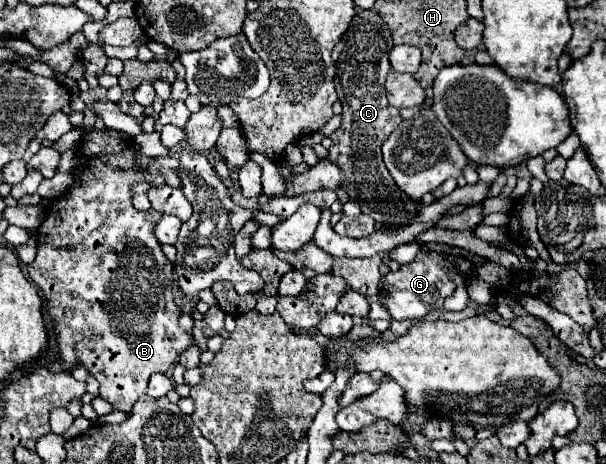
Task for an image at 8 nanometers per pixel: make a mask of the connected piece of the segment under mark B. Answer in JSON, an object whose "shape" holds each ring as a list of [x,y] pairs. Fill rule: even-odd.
{"shape":[[[92,129],[90,141],[80,143],[78,149],[88,149],[82,155],[84,181],[74,171],[76,183],[50,203],[46,219],[38,227],[36,259],[26,265],[26,269],[28,277],[44,295],[54,321],[60,365],[66,371],[84,365],[88,373],[98,379],[100,397],[106,399],[114,411],[130,415],[132,405],[146,393],[150,375],[166,373],[192,343],[192,337],[178,325],[182,309],[174,297],[174,267],[154,237],[154,225],[162,213],[154,209],[138,211],[132,205],[130,185],[142,181],[142,173],[134,169],[136,149],[126,139],[126,133],[100,133]]]}

